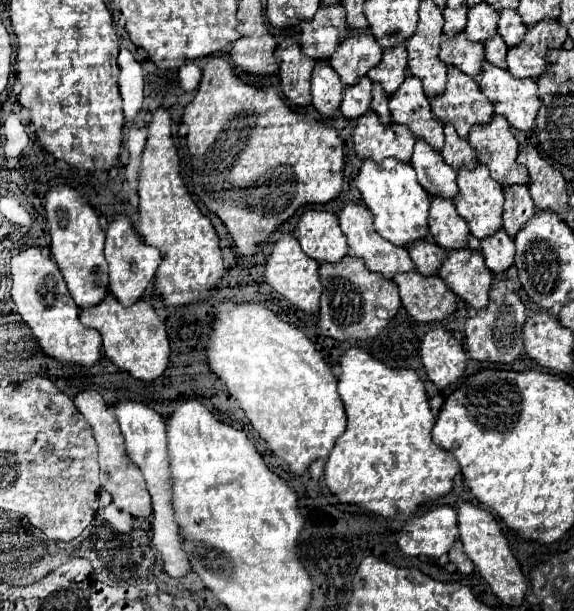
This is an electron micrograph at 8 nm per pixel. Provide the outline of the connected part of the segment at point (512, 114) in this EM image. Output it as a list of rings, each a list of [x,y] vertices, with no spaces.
[[[484,62],[482,70],[478,74],[478,84],[480,84],[482,92],[486,94],[486,98],[494,104],[496,114],[502,114],[518,130],[528,132],[534,128],[534,118],[536,118],[536,112],[540,108],[540,98],[538,98],[538,88],[536,88],[534,78],[514,78],[510,74],[510,70],[498,68],[490,62]]]

